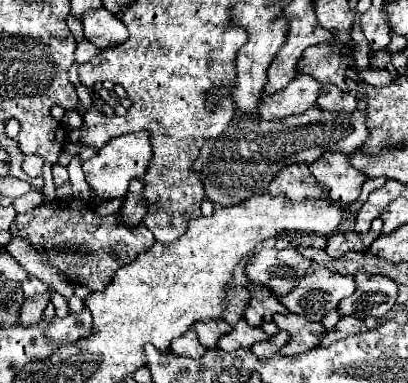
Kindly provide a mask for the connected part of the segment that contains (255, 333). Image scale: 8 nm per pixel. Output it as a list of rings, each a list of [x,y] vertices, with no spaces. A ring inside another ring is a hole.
[[[241,317],[237,327],[231,333],[227,333],[223,339],[219,339],[217,345],[223,347],[223,351],[235,351],[237,347],[249,349],[257,341],[267,341],[267,339],[271,339],[271,335],[267,335],[261,327],[249,327],[247,321]]]

